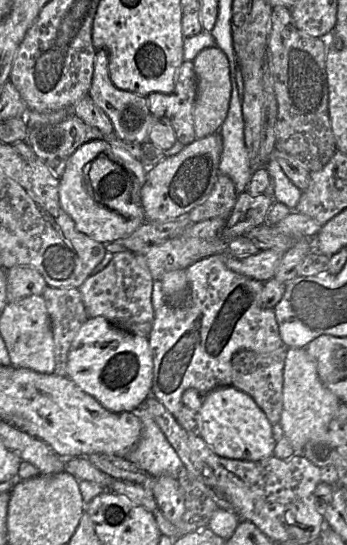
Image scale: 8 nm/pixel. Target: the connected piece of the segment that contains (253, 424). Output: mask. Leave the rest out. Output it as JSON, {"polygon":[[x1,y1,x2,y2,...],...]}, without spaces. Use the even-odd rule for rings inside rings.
{"polygon":[[233,385,217,388,206,394,198,412,201,417,200,437,217,455,247,461,263,460,273,455,276,441,272,424,247,393]]}

